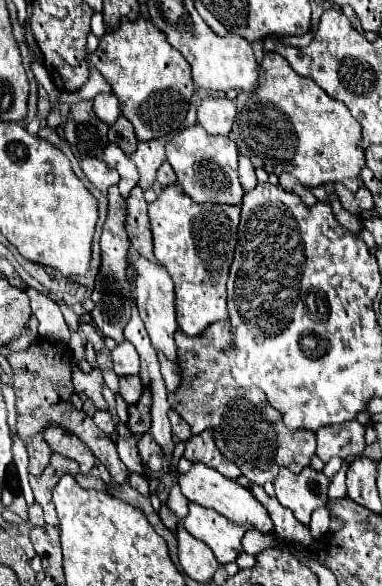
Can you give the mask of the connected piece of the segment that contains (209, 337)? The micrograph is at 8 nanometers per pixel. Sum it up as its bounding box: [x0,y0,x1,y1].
[169,322,315,486]

